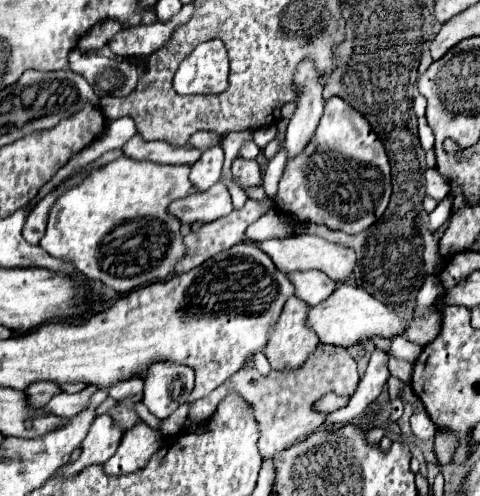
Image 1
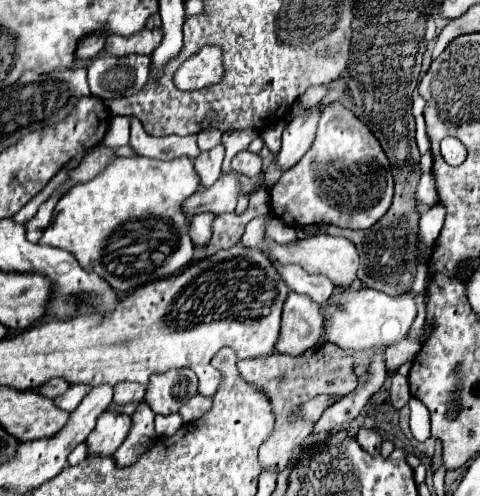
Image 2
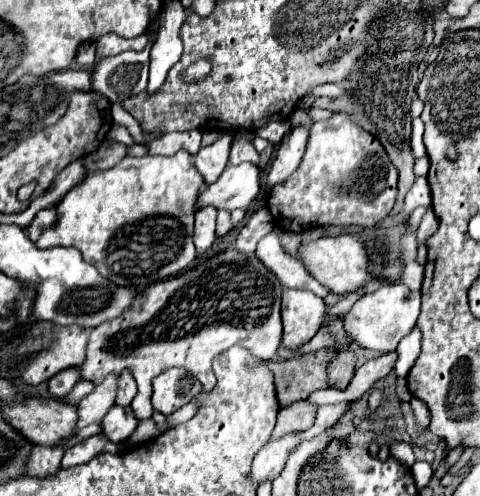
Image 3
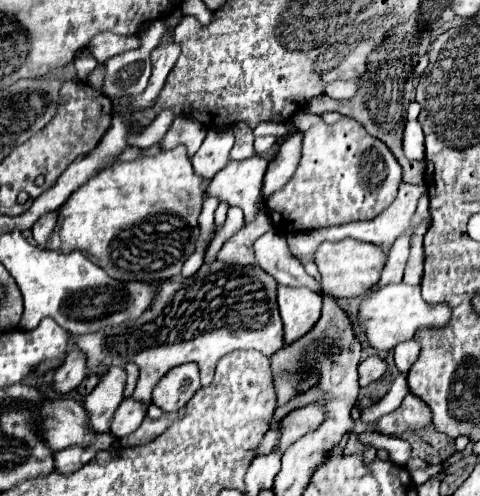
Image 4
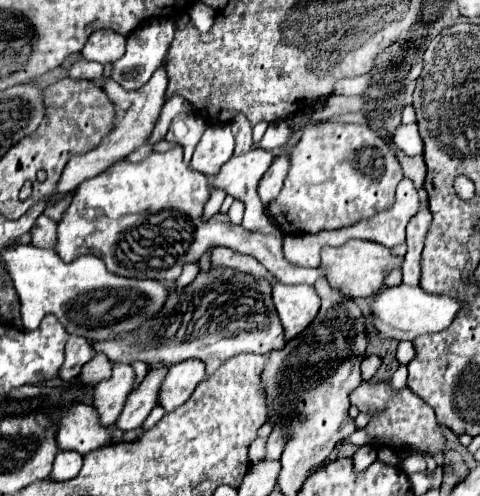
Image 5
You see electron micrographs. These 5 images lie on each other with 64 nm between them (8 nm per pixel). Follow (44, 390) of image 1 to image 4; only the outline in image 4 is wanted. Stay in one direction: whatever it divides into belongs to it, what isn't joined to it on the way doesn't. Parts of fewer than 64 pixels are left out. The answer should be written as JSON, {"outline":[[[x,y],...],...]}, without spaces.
{"outline":[[[72,350],[68,360],[54,372],[54,382],[52,382],[52,388],[58,392],[58,394],[68,394],[72,392],[86,376],[86,358],[80,350]]]}

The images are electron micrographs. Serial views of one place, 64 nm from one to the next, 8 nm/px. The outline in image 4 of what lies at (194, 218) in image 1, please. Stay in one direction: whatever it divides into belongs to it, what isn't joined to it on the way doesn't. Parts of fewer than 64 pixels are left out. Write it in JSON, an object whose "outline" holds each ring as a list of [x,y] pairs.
{"outline":[[[260,156],[242,162],[230,162],[212,178],[206,188],[206,196],[216,196],[228,206],[240,206],[246,222],[252,222],[258,214],[258,198],[266,166],[268,162]]]}

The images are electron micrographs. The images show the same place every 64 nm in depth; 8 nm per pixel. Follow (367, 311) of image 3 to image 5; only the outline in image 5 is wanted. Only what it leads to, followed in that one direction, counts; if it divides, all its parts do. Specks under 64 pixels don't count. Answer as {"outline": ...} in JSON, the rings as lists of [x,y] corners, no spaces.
{"outline":[[[400,284],[400,286],[392,286],[392,288],[382,288],[374,296],[370,312],[374,316],[372,324],[382,340],[404,342],[404,340],[414,340],[420,334],[446,330],[452,324],[458,308],[460,308],[460,302],[456,300],[456,296],[450,296],[450,294],[430,296],[418,286]]]}

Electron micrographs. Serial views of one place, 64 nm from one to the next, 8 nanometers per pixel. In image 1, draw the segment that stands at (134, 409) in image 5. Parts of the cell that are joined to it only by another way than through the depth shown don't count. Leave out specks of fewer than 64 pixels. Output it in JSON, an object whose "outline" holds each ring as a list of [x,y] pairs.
{"outline":[[[108,414],[96,416],[92,428],[88,430],[86,440],[82,442],[80,458],[60,468],[56,476],[74,476],[76,472],[82,472],[92,464],[104,464],[116,452],[120,440],[122,440],[122,430],[118,428],[118,424],[114,424]]]}

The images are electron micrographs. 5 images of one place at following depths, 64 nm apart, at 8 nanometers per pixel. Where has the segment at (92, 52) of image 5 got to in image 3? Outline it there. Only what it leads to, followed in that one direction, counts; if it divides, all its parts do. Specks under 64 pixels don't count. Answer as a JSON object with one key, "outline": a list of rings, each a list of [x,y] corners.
{"outline":[[[104,34],[96,40],[98,44],[98,52],[96,52],[96,58],[106,58],[106,56],[114,56],[114,54],[120,54],[120,52],[126,52],[126,50],[140,50],[140,48],[146,48],[148,44],[148,36],[150,34],[144,34],[144,36],[138,36],[138,38],[120,38],[116,34]]]}

